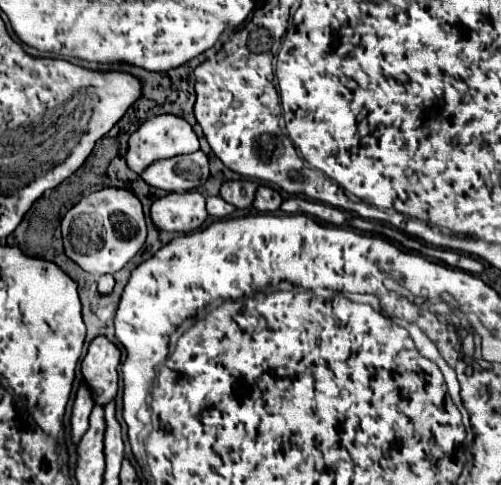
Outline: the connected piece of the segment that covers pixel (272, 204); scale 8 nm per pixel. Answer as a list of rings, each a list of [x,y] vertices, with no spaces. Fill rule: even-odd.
[[[259,185],[257,193],[255,193],[255,201],[253,201],[253,207],[261,213],[273,213],[281,207],[281,195],[279,191],[275,191],[273,187],[267,187],[267,185]]]

